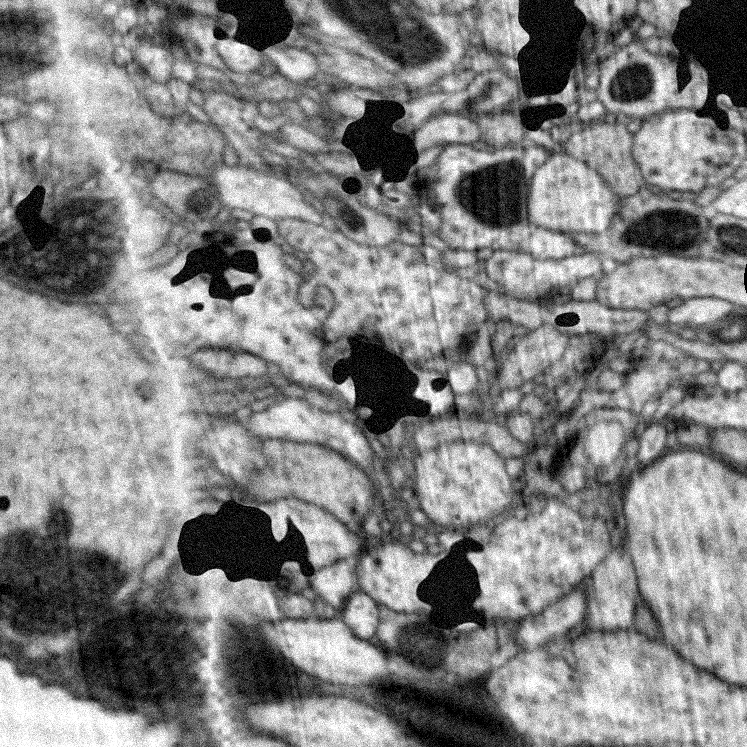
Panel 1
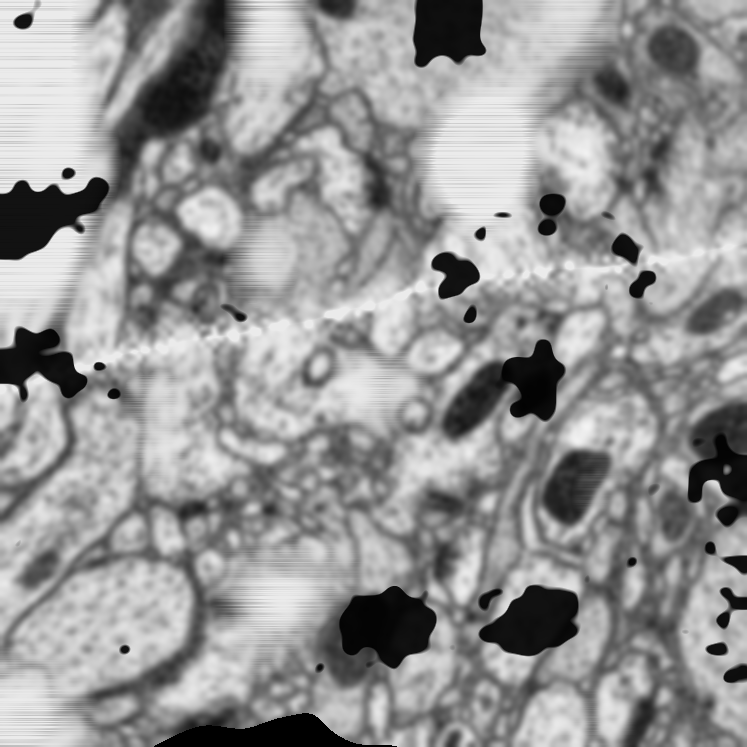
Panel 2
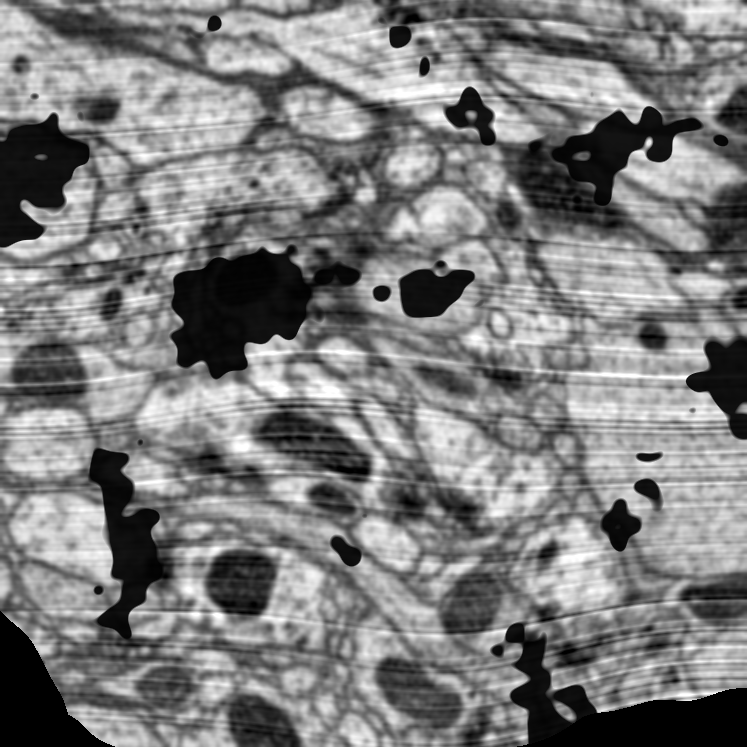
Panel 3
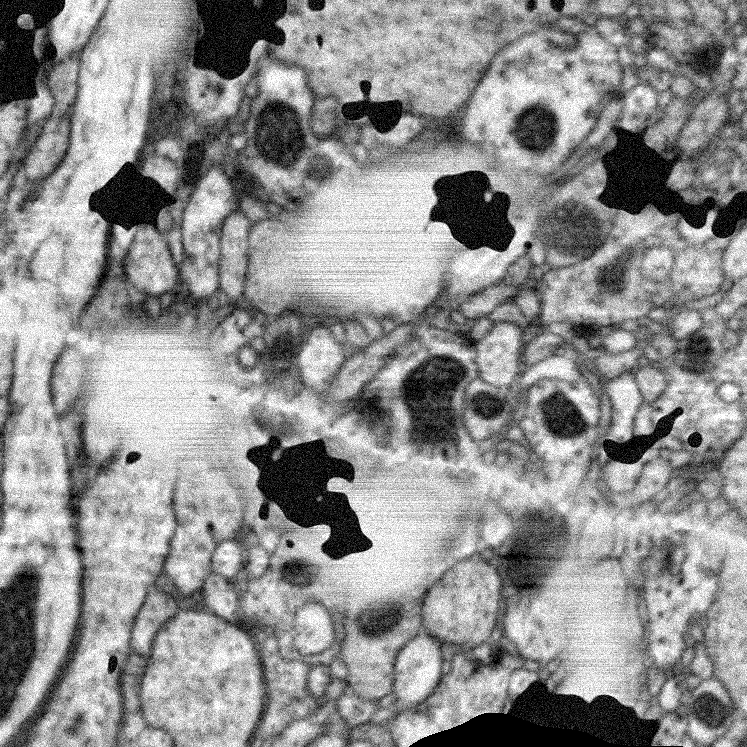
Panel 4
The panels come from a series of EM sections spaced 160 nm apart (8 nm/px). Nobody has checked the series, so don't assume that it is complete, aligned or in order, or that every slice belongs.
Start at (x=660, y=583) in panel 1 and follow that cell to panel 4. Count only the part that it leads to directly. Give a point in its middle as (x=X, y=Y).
(x=205, y=683)

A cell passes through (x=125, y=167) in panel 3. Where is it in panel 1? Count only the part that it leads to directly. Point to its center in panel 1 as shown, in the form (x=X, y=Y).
(x=613, y=593)

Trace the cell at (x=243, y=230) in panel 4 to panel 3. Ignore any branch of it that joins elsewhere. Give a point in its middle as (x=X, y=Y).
(x=475, y=263)

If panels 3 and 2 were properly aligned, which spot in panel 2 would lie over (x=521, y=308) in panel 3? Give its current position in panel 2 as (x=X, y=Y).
(x=312, y=162)

